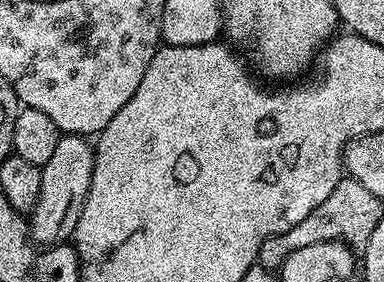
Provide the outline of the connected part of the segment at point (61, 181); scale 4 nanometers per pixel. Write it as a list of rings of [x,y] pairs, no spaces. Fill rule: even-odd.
[[[77,133],[60,136],[49,163],[41,166],[41,191],[29,214],[29,232],[35,244],[62,245],[74,238],[77,219],[81,219],[81,211],[89,195],[94,162],[95,147],[86,136]]]

